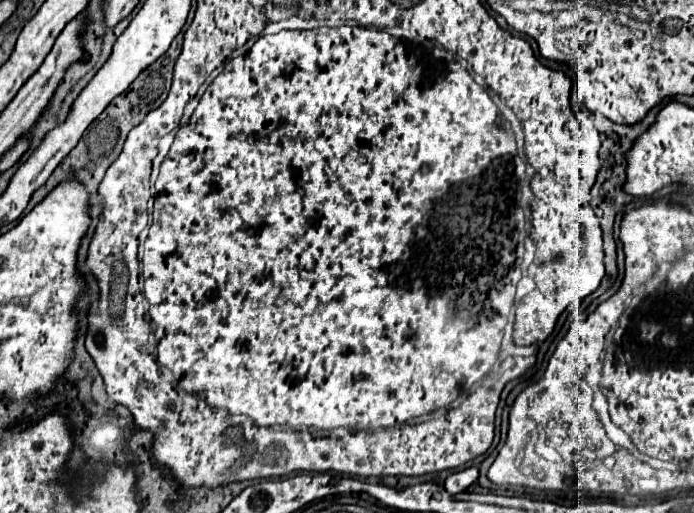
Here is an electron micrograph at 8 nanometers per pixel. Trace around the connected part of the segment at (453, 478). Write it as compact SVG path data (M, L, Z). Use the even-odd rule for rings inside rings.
M467 467L467 469L461 469L461 471L455 471L451 473L447 479L445 479L445 491L455 495L455 493L461 493L465 491L469 485L473 485L479 477L479 471L477 467Z

